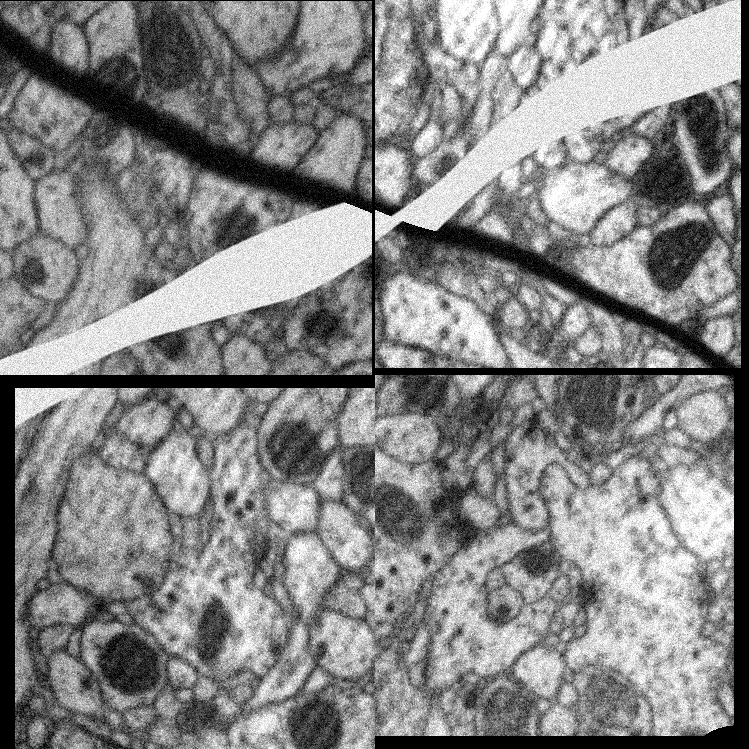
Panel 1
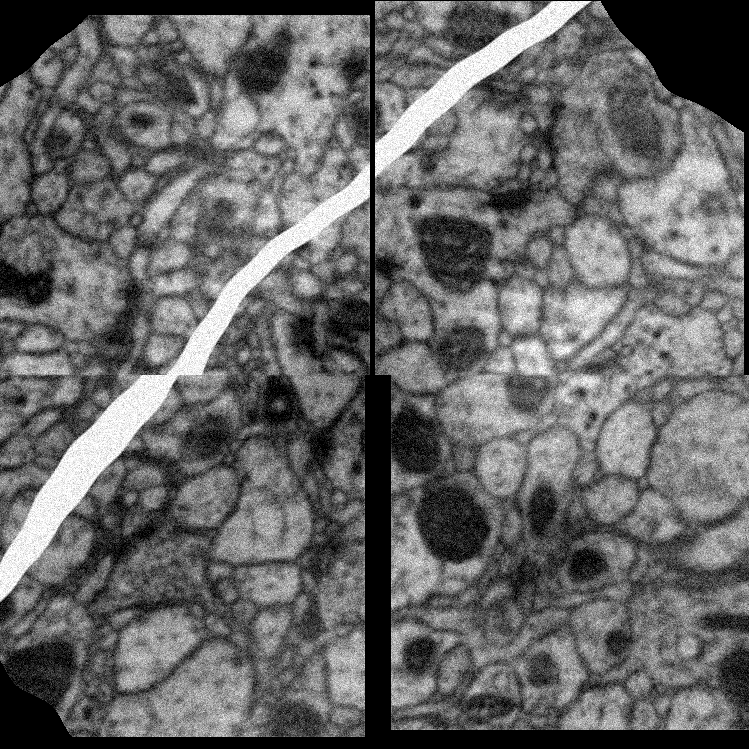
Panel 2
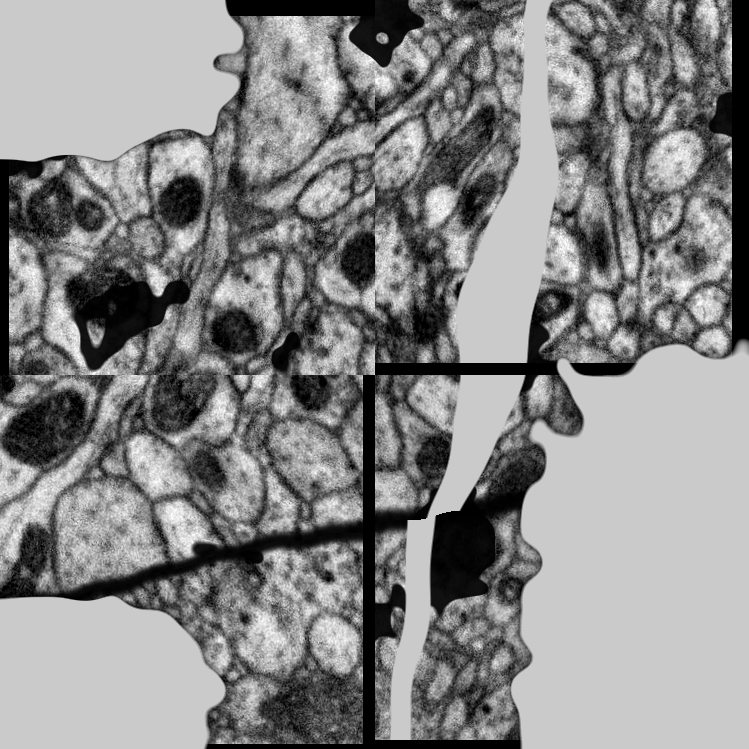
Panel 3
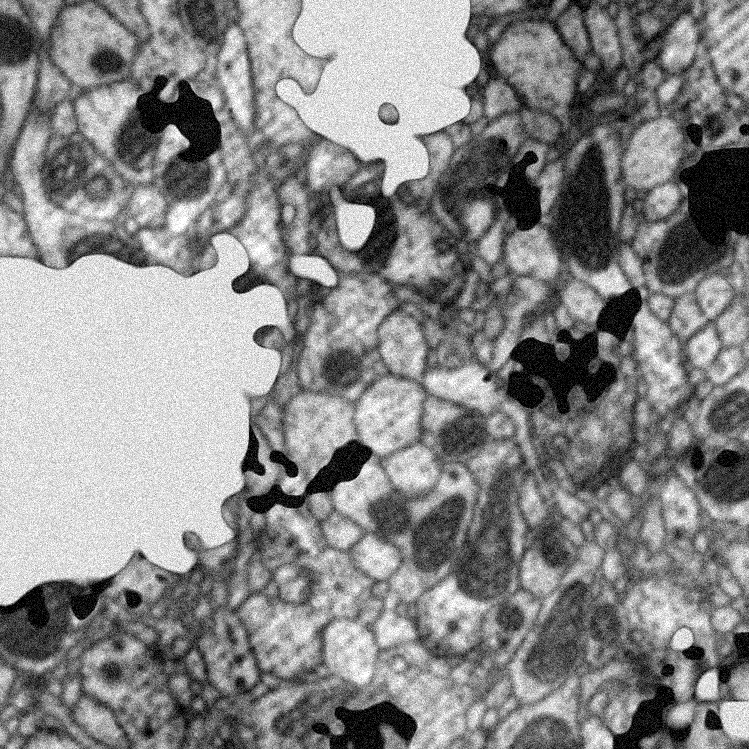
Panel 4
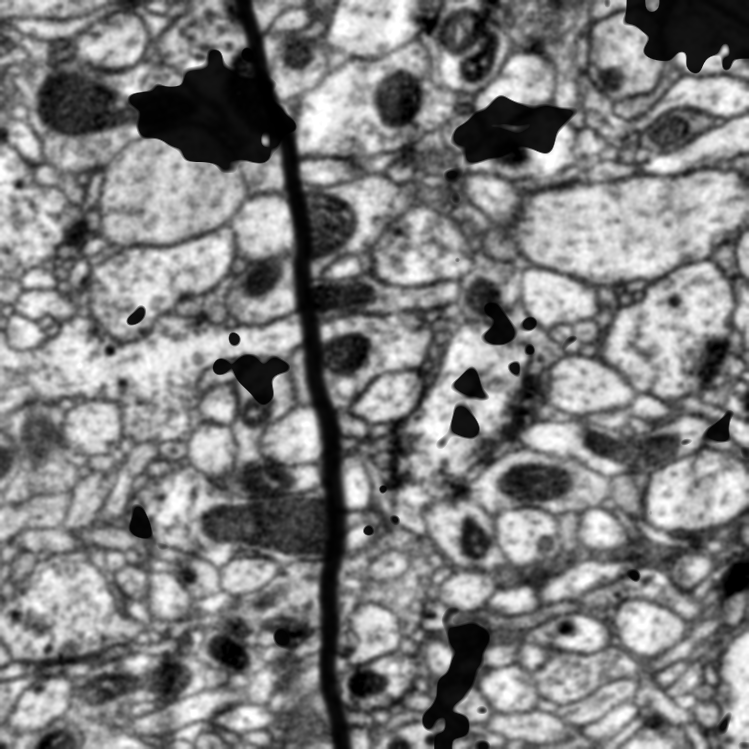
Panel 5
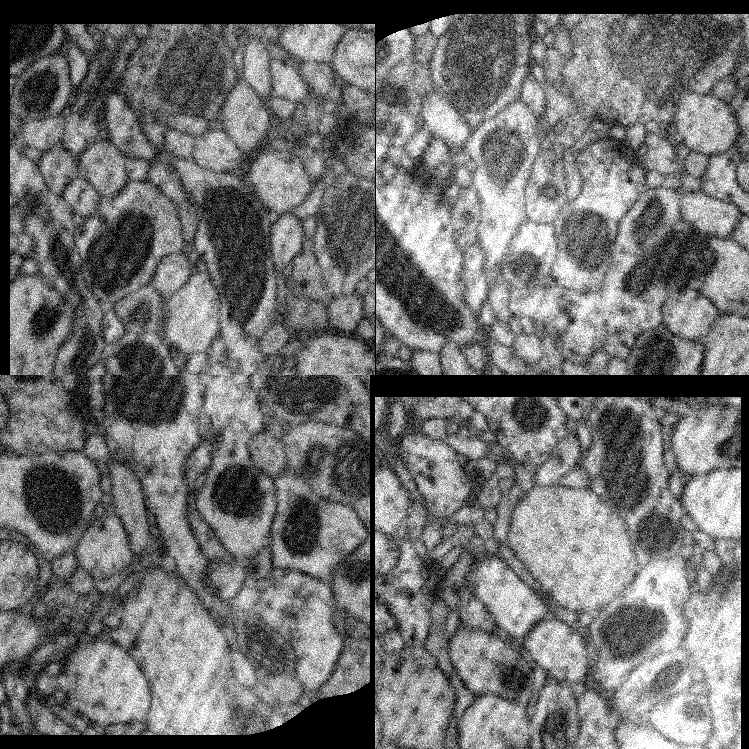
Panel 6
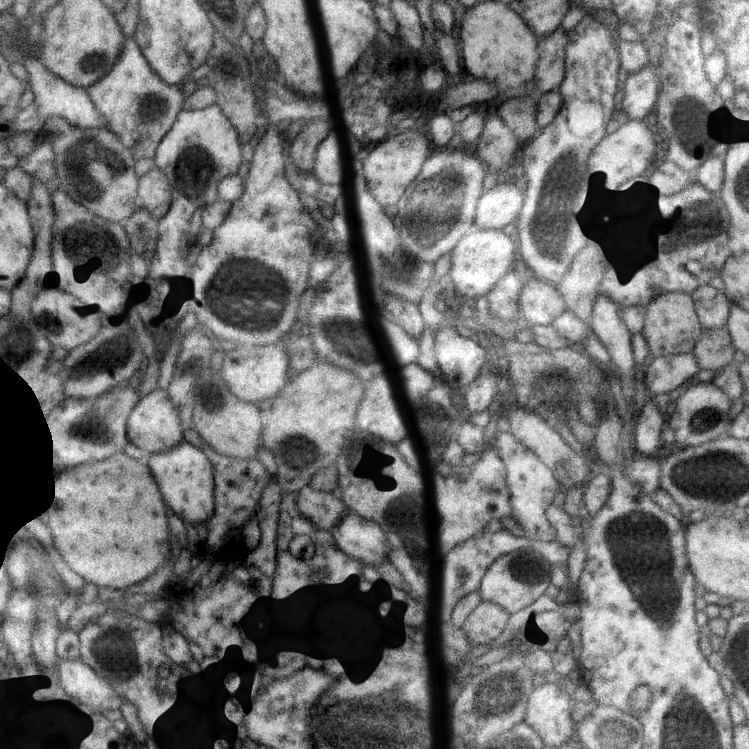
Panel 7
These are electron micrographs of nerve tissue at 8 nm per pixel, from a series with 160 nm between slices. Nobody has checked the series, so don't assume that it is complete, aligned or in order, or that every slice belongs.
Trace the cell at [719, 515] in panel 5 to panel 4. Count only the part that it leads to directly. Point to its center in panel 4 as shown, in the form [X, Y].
[534, 57]

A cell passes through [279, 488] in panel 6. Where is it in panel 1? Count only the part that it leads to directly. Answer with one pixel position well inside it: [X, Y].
[70, 57]

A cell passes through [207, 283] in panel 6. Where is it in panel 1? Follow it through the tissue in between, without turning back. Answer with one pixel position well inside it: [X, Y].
[575, 197]

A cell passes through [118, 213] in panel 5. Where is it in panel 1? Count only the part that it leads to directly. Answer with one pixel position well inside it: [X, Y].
[116, 537]

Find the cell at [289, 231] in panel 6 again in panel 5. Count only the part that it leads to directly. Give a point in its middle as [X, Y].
[599, 530]

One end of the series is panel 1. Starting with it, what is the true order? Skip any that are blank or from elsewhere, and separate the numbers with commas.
1, 2, 7, 6, 4, 3, 5

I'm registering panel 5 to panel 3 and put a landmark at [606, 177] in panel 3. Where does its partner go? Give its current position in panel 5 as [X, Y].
[617, 553]

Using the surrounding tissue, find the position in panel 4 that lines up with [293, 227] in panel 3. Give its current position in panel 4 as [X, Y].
[305, 202]

